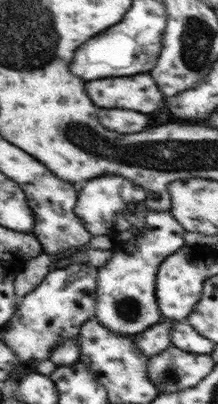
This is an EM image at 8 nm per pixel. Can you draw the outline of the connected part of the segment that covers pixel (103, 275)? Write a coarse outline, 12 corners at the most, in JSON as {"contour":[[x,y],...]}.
{"contour":[[171,211],[145,226],[97,269],[92,319],[136,335],[163,315],[161,263],[184,246]]}

